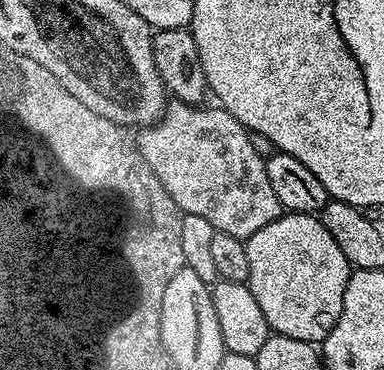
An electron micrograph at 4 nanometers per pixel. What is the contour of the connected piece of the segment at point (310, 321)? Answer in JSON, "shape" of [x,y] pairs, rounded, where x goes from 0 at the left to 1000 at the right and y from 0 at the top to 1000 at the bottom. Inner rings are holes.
{"shape":[[[734,576],[695,616],[674,616],[664,638],[635,646],[635,659],[654,714],[643,770],[695,854],[703,895],[758,908],[758,919],[844,927],[893,843],[893,789],[904,789],[914,722],[833,586]]]}

